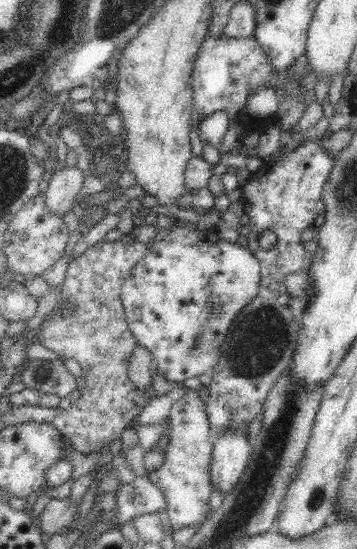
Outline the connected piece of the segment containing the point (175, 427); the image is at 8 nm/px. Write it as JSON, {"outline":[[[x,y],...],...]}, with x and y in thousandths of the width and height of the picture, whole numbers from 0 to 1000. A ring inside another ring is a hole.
{"outline":[[[529,707],[482,738],[471,758],[479,763],[476,801],[462,816],[457,843],[431,860],[409,863],[465,905],[468,934],[487,967],[571,951],[591,927],[583,913],[597,891],[588,843],[599,800],[574,743],[555,707]]]}

